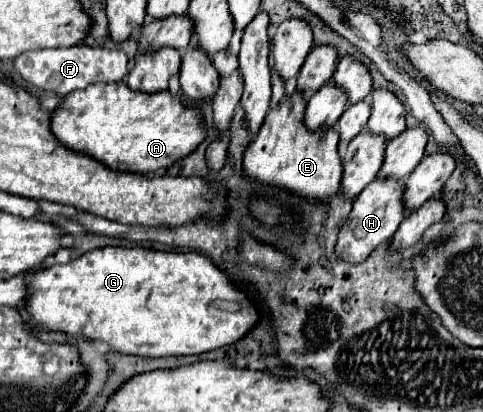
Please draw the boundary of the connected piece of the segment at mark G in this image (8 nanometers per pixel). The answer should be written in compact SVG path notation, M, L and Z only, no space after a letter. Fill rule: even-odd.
M97 248L69 264L55 264L35 272L29 284L27 308L37 324L67 334L83 334L91 340L103 340L113 352L137 356L189 356L217 350L241 340L259 322L259 310L237 286L205 256L195 252L155 252L147 248ZM217 300L235 300L249 304L239 312L227 312L215 306Z

